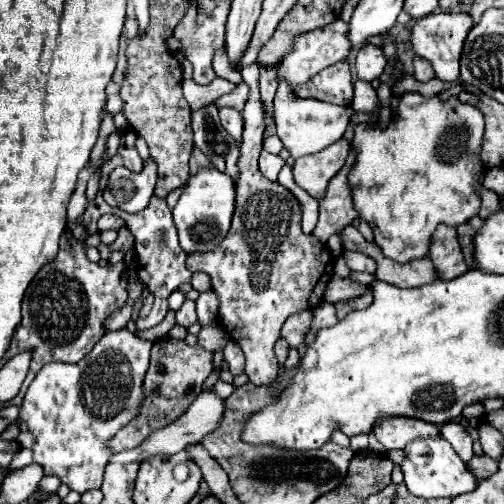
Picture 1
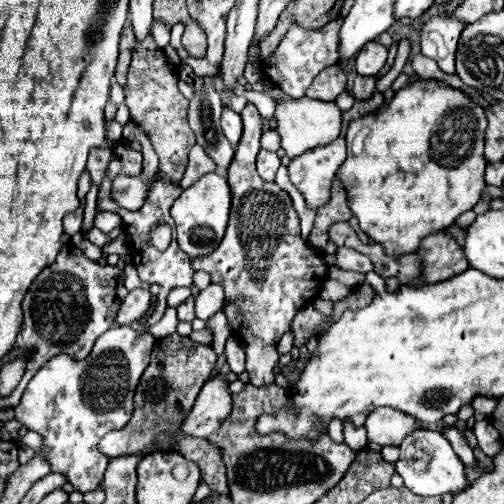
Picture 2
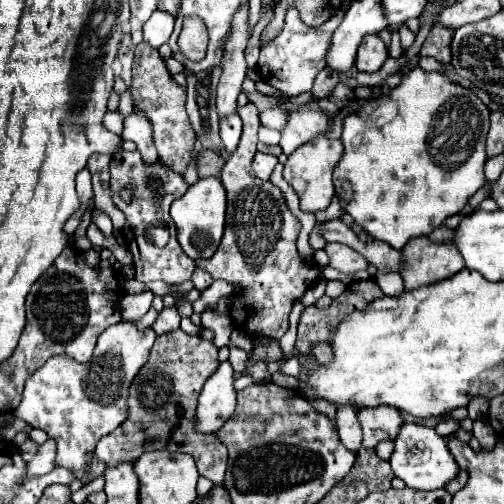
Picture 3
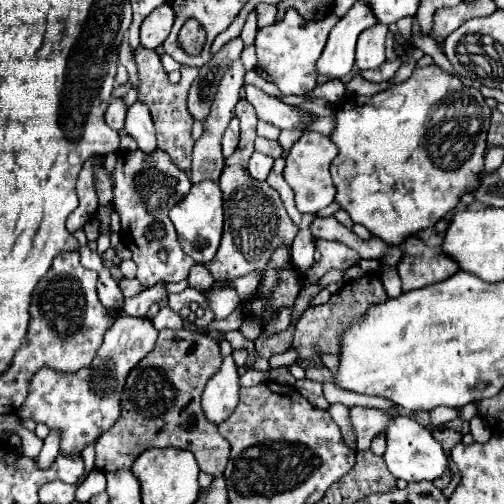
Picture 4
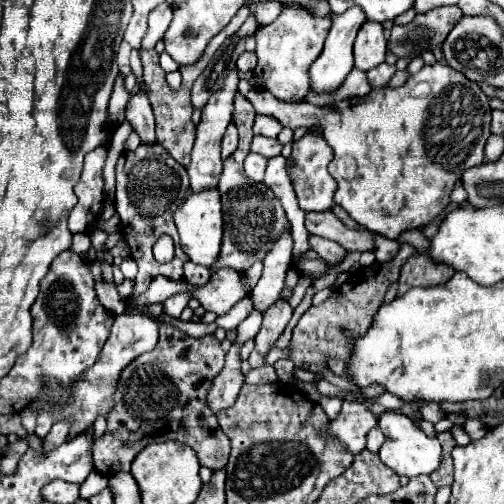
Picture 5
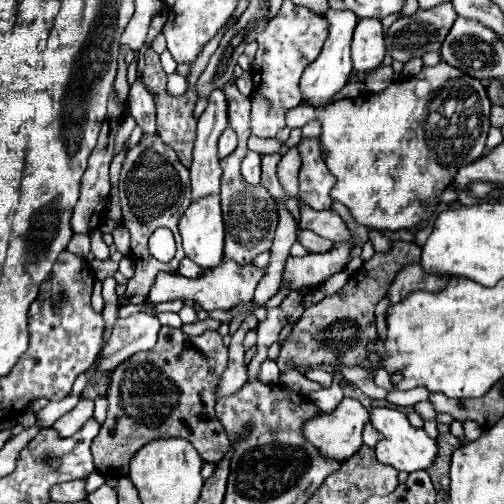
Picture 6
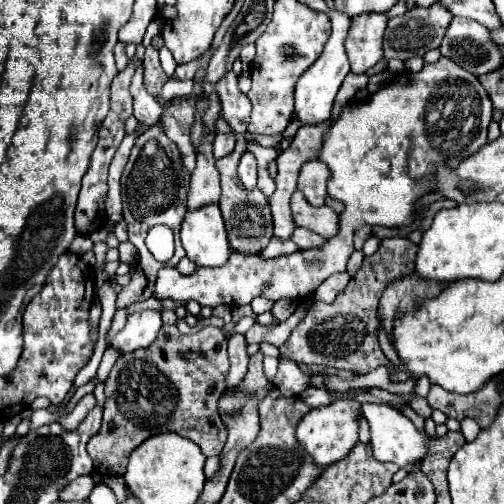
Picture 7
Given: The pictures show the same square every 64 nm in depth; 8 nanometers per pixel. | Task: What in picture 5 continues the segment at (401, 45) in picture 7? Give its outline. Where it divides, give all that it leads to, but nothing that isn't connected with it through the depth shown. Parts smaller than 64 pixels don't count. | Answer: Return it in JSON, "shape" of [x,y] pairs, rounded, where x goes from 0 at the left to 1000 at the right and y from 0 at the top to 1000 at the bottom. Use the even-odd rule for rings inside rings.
{"shape":[[[873,12],[845,28],[825,28],[813,48],[782,48],[770,79],[770,99],[786,115],[821,115],[841,99],[873,91],[889,63],[917,36],[909,12]]]}

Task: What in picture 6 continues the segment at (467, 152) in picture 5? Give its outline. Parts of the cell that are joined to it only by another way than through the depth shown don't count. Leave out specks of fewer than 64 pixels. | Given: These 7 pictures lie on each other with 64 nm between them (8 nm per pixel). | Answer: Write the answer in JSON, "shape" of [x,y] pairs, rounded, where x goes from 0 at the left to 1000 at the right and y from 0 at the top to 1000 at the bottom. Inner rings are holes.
{"shape":[[[877,119],[865,131],[841,131],[825,151],[778,163],[750,187],[659,202],[643,222],[627,222],[627,214],[603,214],[595,206],[571,222],[567,246],[579,258],[599,254],[615,238],[635,238],[643,321],[667,349],[667,365],[655,381],[659,393],[679,401],[694,417],[698,433],[718,448],[746,456],[794,456],[845,437],[869,405],[869,385],[893,369],[901,353],[897,345],[905,345],[913,329],[933,325],[960,306],[972,254],[972,214],[976,206],[956,163]],[[837,167],[849,179],[845,187],[829,183]]]}

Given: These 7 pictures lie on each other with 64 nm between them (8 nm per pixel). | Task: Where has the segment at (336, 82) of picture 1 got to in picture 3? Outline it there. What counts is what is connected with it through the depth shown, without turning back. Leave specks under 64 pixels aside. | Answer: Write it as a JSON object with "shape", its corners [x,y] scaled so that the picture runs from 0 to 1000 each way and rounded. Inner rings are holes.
{"shape":[[[643,135],[627,159],[623,159],[623,175],[619,175],[619,187],[623,194],[647,194],[651,183],[671,167],[671,151],[667,143],[651,143],[651,135]]]}

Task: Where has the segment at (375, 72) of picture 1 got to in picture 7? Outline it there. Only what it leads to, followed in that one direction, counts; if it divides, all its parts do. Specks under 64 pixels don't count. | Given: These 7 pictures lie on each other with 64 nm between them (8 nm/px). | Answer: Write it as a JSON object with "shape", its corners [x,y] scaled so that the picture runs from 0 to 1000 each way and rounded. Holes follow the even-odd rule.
{"shape":[[[730,24],[702,32],[683,83],[698,147],[730,143],[758,115],[758,71],[770,48],[766,24]]]}

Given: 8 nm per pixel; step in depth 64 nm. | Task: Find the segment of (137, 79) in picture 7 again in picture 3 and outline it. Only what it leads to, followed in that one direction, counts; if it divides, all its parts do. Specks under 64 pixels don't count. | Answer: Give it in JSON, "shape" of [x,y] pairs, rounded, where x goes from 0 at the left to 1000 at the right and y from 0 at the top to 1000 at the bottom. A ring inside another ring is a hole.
{"shape":[[[262,218],[262,226],[250,230],[240,274],[270,282],[290,325],[304,325],[313,317],[313,302],[310,302],[310,290],[302,278],[302,250],[278,218]]]}

